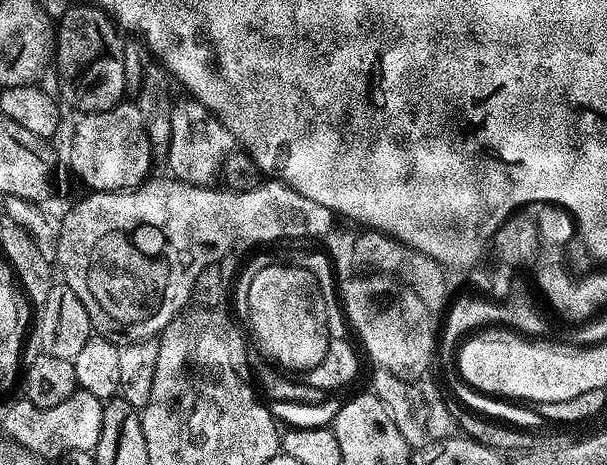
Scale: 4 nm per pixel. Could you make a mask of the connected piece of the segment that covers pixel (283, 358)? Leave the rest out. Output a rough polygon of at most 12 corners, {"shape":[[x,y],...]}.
{"shape":[[266,267],[248,318],[262,352],[306,371],[333,344],[309,271]]}

